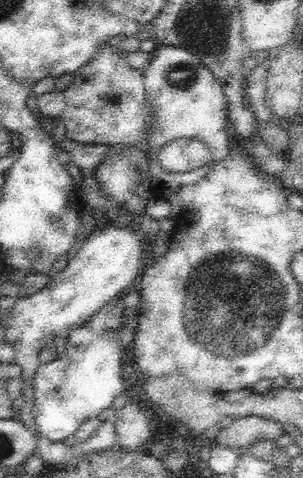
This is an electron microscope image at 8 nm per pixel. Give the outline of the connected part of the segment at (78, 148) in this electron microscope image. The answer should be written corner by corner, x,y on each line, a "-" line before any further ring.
60,135
57,137
57,145
70,154
71,161
78,166
81,176
94,173
95,168
111,149
111,146
103,144
80,144

